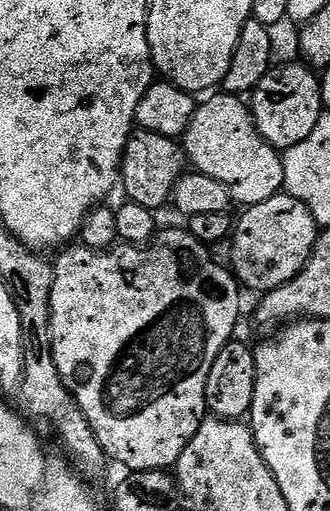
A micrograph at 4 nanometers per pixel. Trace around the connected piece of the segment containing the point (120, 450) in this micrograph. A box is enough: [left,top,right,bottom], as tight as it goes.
[51,227,241,472]

